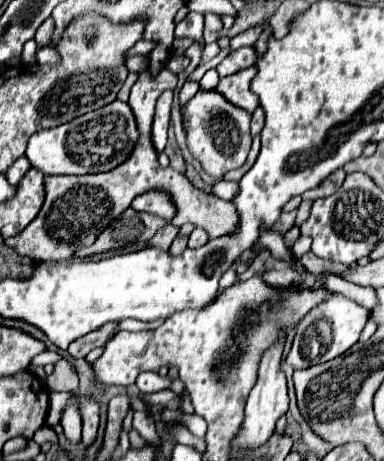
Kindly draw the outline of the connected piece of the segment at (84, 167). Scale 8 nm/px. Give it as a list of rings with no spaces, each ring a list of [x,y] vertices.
[[[115,100],[99,110],[87,112],[63,126],[43,130],[29,138],[29,146],[25,156],[31,166],[41,170],[43,174],[99,174],[119,166],[129,158],[135,142],[137,142],[137,126],[135,116],[127,102]]]

